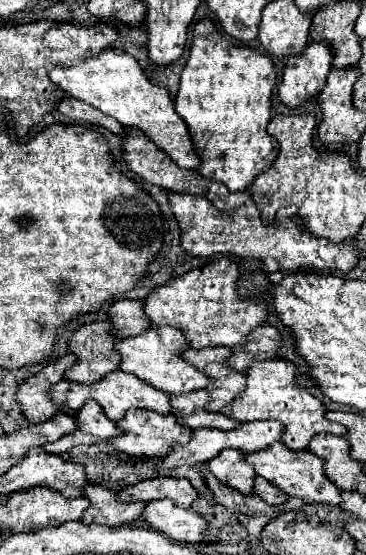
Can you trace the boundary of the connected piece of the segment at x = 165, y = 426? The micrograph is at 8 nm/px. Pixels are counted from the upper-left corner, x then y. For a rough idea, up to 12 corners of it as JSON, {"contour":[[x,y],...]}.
{"contour":[[129,409],[107,443],[135,457],[163,457],[191,429],[173,415]]}

